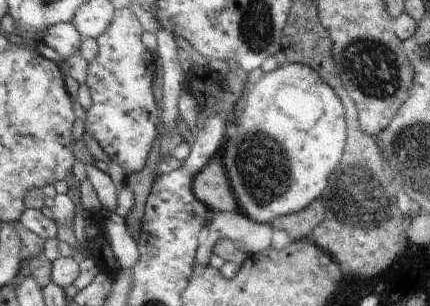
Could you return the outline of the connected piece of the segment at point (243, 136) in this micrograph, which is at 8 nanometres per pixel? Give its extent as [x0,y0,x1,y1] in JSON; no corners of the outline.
[222,61,347,224]

